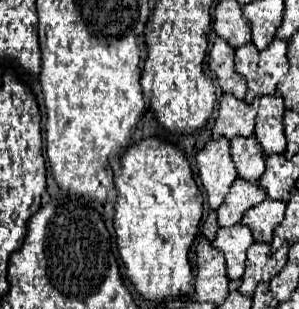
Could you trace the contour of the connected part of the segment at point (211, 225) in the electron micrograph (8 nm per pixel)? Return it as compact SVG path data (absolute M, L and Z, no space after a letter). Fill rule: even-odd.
M208 210L206 220L204 220L204 224L202 224L202 234L204 234L208 240L214 240L216 232L218 232L218 220L216 220L216 212L214 212L214 210Z

